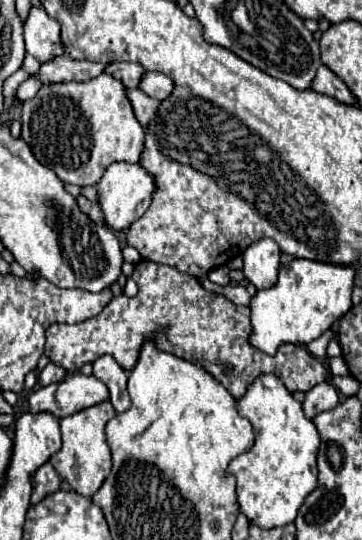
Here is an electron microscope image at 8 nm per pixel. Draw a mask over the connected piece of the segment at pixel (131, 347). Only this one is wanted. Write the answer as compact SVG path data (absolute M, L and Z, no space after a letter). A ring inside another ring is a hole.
M143 260L135 264L133 280L139 286L135 298L121 294L113 298L99 316L87 318L79 324L51 324L45 330L45 354L49 360L63 366L67 372L73 372L95 362L99 356L109 354L125 372L131 372L137 364L141 344L145 338L153 336L159 350L199 362L235 398L241 398L251 382L263 374L275 374L289 392L307 392L329 378L321 360L311 356L301 344L283 344L273 356L251 346L249 308L237 306L221 294L207 292L191 274L183 274L173 266Z

